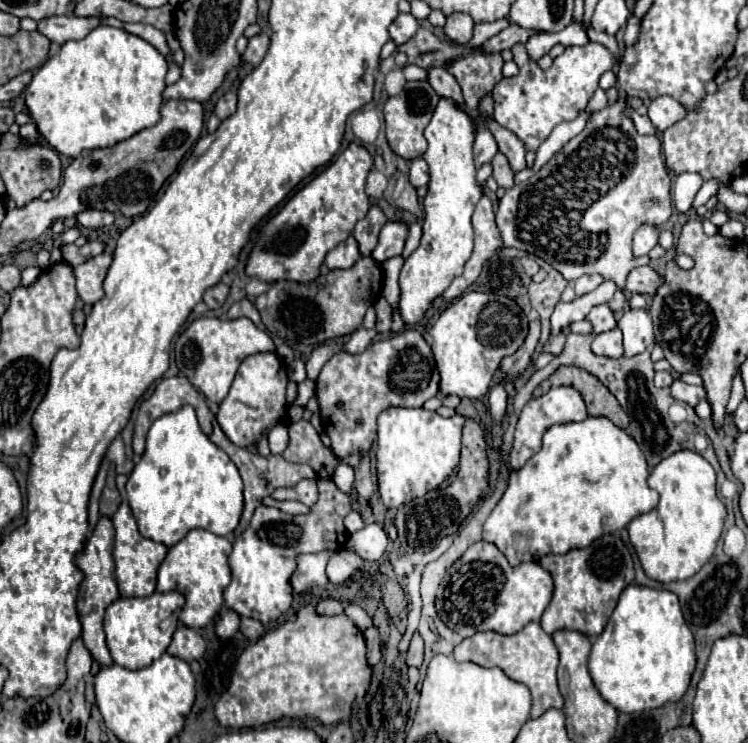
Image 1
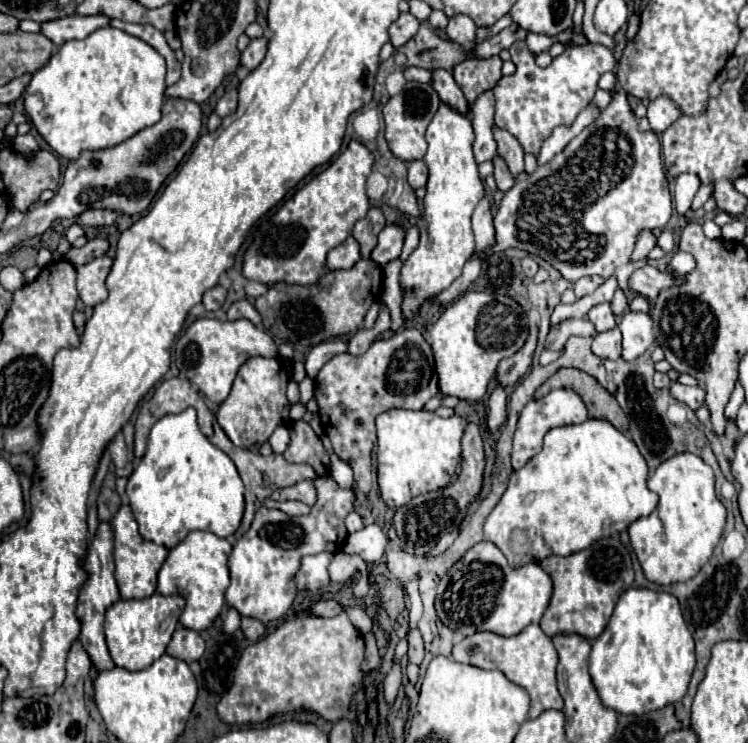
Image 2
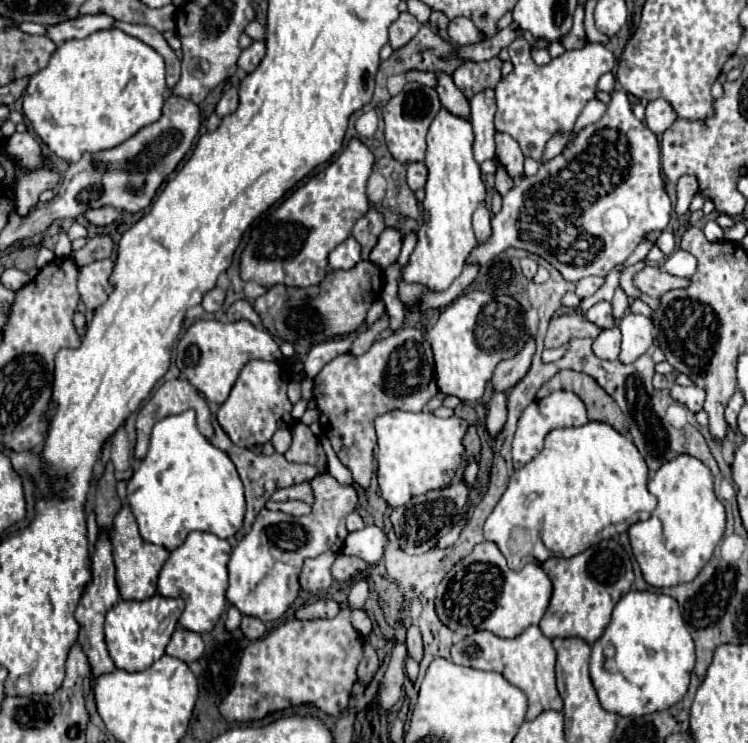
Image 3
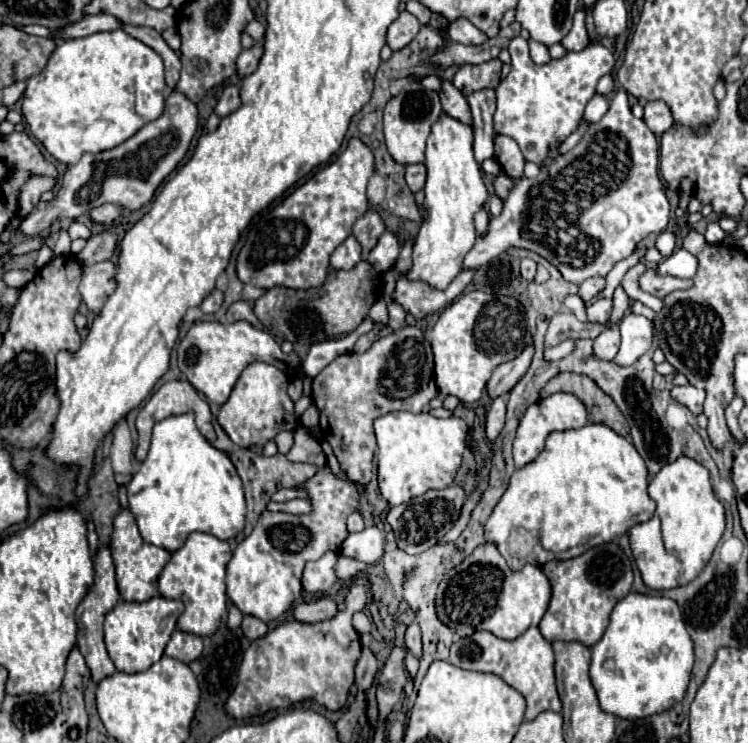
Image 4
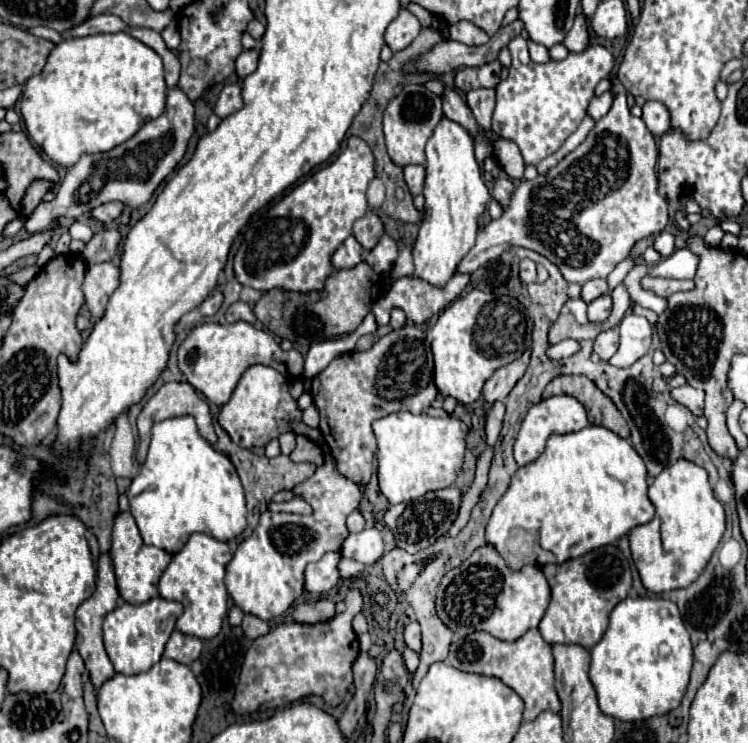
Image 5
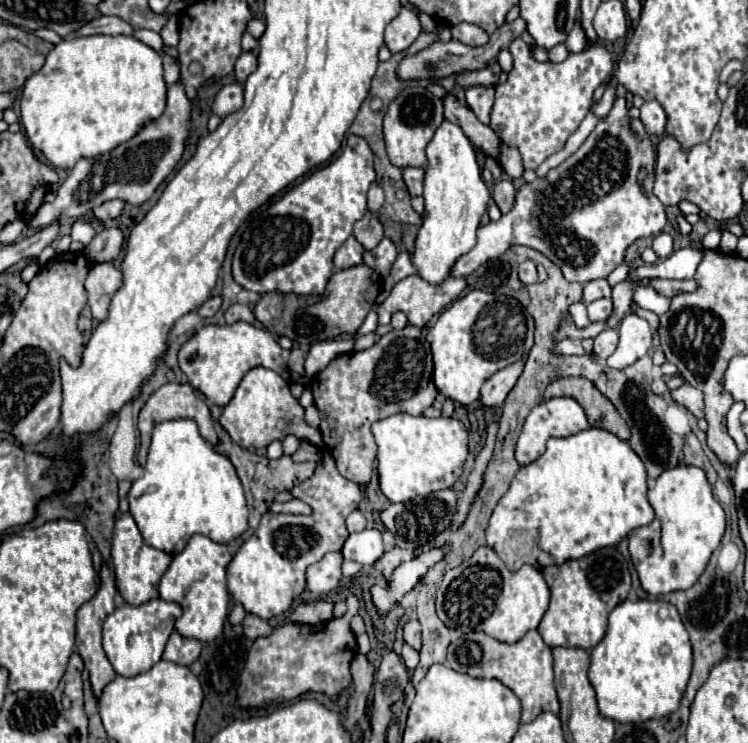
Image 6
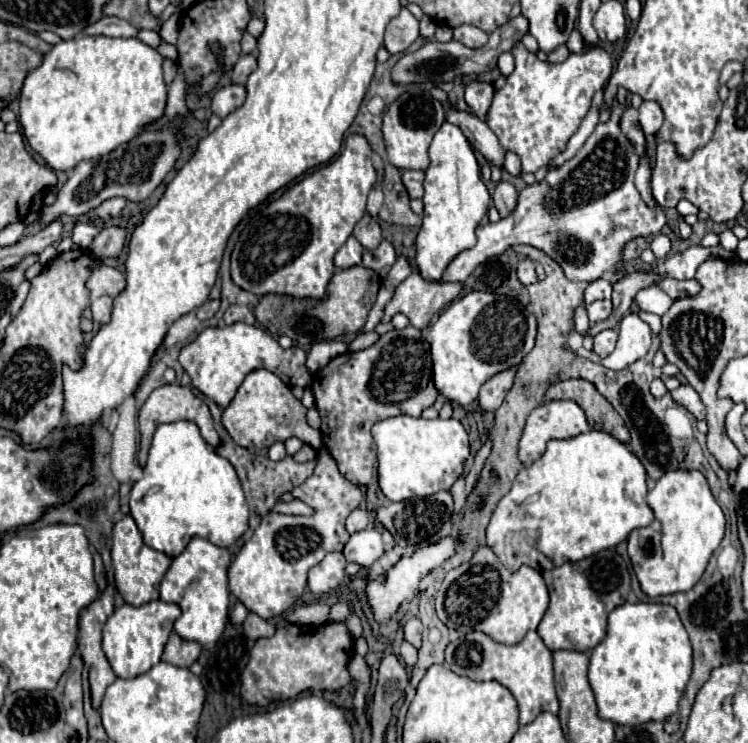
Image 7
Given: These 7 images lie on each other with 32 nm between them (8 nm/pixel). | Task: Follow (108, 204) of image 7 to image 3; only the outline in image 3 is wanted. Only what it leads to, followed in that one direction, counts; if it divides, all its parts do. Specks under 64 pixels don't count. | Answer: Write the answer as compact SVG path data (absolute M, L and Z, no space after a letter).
M102 206L102 208L88 210L88 212L86 212L86 218L88 218L92 224L98 224L98 226L112 224L118 216L120 216L120 210L112 208L112 206Z

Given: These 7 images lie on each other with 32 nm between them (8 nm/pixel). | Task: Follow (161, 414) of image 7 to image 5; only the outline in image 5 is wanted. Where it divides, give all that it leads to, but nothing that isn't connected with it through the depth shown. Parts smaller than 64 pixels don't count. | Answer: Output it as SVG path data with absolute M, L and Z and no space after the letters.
M168 382L168 384L164 384L164 386L144 404L142 412L138 414L140 444L138 444L136 460L138 460L140 464L144 464L144 460L146 460L146 452L148 452L148 446L150 446L152 424L162 422L162 420L168 420L168 418L176 418L176 416L186 416L186 414L188 414L188 416L194 416L200 434L202 434L210 444L216 444L216 432L214 432L214 426L212 426L212 414L210 414L210 410L208 410L208 404L194 392L194 388L192 388L188 382Z

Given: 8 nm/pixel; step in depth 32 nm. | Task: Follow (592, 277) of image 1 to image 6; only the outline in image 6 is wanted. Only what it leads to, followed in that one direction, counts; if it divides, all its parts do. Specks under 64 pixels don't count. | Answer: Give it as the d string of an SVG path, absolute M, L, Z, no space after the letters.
M604 278L602 280L592 280L584 286L584 298L582 300L584 300L584 304L590 304L598 298L608 298L610 292L612 292L612 288L610 288L608 280L604 280Z

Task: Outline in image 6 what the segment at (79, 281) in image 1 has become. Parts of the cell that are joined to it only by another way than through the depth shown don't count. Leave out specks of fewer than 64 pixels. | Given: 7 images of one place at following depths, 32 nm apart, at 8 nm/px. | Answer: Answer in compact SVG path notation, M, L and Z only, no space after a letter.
M102 262L90 268L90 274L86 278L86 292L94 320L98 322L106 320L110 300L120 290L120 286L122 286L122 272L114 268L114 264Z

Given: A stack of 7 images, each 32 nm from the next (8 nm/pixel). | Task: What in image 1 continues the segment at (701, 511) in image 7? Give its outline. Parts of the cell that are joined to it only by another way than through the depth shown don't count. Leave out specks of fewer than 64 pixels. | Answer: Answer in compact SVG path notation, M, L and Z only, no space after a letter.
M680 450L662 460L650 474L648 486L660 494L658 506L628 524L630 542L648 578L668 584L688 580L714 554L722 536L726 506L716 496L716 472L696 452Z

